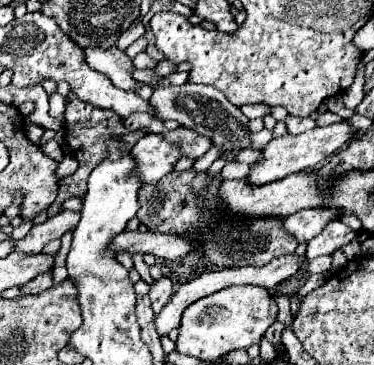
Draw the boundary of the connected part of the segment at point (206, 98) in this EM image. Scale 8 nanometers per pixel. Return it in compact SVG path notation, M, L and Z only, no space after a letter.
M133 68L133 80L143 82L153 88L151 104L157 110L159 120L177 120L181 126L191 128L203 136L209 136L215 146L223 146L227 150L249 146L249 136L251 136L247 128L249 120L243 116L243 112L237 106L225 100L225 96L217 88L203 86L203 84L191 84L191 82L185 82L181 86L163 88L159 86L163 78L155 70L137 70L137 68Z

